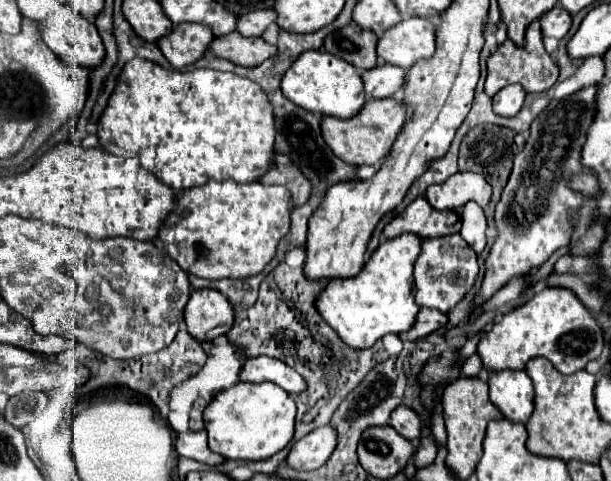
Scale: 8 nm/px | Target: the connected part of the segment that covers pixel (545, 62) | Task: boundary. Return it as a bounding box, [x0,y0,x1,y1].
[484,20,558,96]

